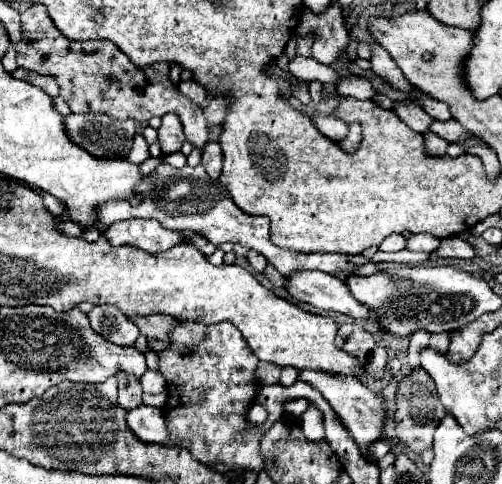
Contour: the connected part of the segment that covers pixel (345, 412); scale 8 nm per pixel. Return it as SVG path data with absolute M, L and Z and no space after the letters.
M306 370L300 372L300 380L312 384L318 392L322 392L322 396L330 402L330 406L334 408L334 412L342 418L344 426L348 428L348 432L352 434L354 442L358 444L362 456L372 462L378 464L378 458L370 452L370 446L378 440L382 440L382 432L384 432L384 422L386 422L386 414L388 414L388 406L382 400L380 394L368 390L358 378L346 378L346 376L330 376L324 372L314 372L314 370Z

